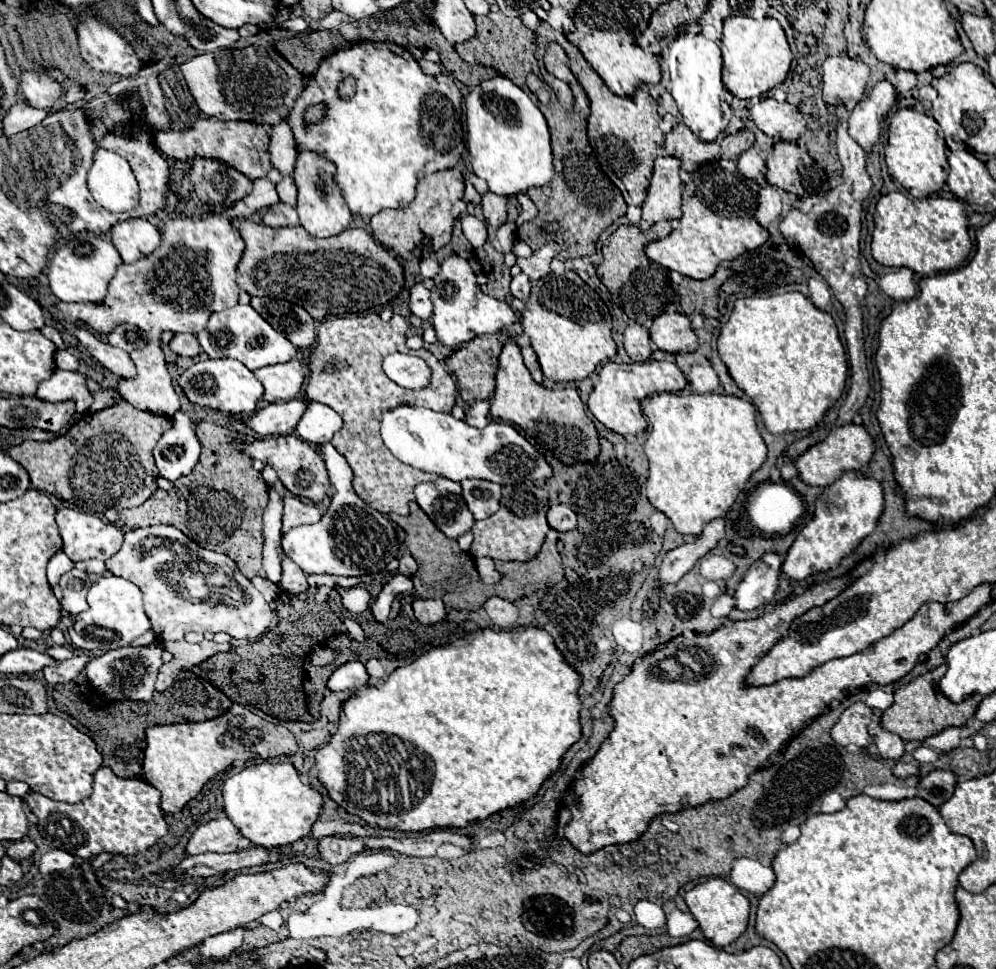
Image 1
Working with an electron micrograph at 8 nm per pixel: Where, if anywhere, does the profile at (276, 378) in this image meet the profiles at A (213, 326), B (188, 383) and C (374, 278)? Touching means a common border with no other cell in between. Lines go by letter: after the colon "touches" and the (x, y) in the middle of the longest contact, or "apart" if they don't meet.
A: touches (275, 363)
B: touches (260, 384)
C: apart

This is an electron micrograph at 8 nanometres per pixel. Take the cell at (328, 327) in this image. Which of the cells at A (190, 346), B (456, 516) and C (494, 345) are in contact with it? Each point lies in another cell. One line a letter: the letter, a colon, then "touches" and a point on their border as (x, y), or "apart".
A: apart
B: touches (420, 483)
C: touches (452, 376)

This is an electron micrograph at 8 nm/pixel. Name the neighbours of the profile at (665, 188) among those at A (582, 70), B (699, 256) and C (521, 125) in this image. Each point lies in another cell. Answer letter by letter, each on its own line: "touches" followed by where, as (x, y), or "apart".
A: touches (650, 179)
B: touches (681, 202)
C: apart

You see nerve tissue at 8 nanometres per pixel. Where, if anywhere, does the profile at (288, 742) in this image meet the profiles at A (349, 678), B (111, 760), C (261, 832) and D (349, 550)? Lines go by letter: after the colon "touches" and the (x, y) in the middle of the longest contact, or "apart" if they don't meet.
A: apart
B: touches (208, 719)
C: touches (270, 759)
D: apart

